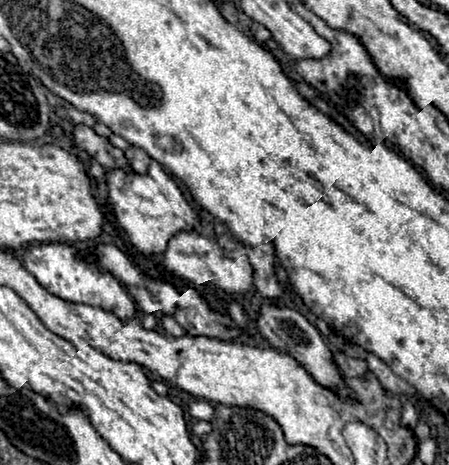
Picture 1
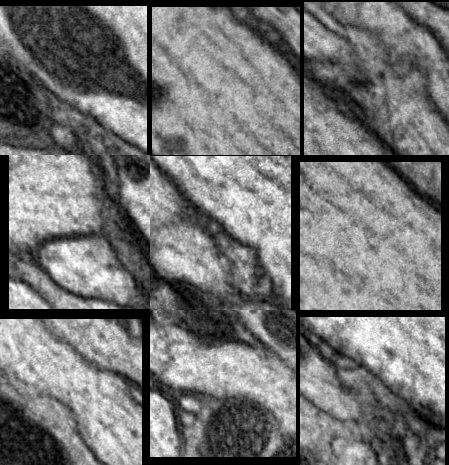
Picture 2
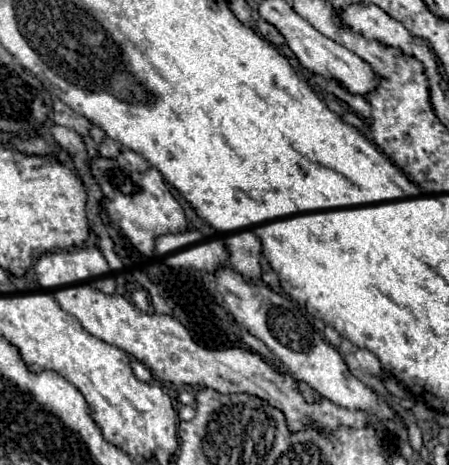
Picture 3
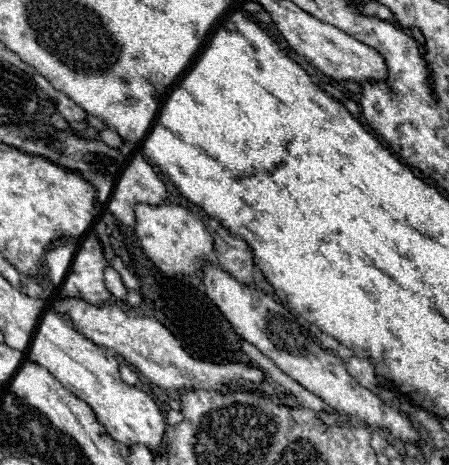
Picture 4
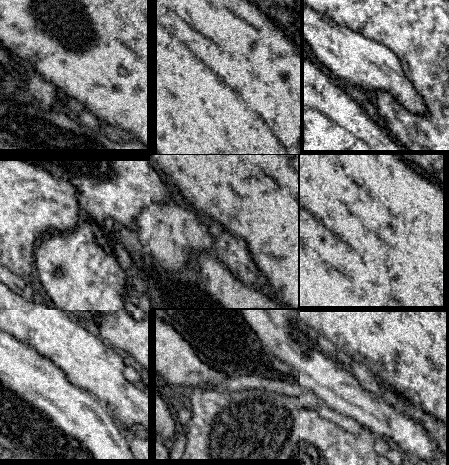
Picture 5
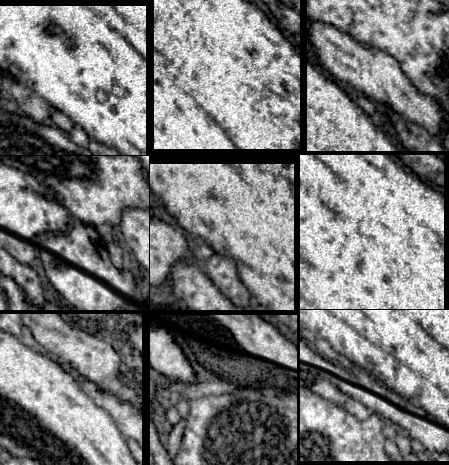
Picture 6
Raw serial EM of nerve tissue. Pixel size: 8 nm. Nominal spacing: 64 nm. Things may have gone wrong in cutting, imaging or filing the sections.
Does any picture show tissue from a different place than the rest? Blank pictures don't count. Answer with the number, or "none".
none

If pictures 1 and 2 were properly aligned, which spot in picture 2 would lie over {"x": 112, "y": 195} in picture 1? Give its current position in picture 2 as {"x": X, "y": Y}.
{"x": 125, "y": 190}

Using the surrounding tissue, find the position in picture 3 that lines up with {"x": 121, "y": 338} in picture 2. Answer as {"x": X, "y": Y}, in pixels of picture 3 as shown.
{"x": 127, "y": 317}

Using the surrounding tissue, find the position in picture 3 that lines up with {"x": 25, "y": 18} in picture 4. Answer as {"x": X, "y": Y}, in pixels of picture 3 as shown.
{"x": 22, "y": 21}

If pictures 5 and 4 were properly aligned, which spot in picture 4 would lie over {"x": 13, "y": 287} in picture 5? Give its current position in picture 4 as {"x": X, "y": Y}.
{"x": 25, "y": 290}

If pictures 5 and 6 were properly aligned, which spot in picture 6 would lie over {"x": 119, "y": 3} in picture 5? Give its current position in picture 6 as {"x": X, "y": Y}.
{"x": 116, "y": 19}

